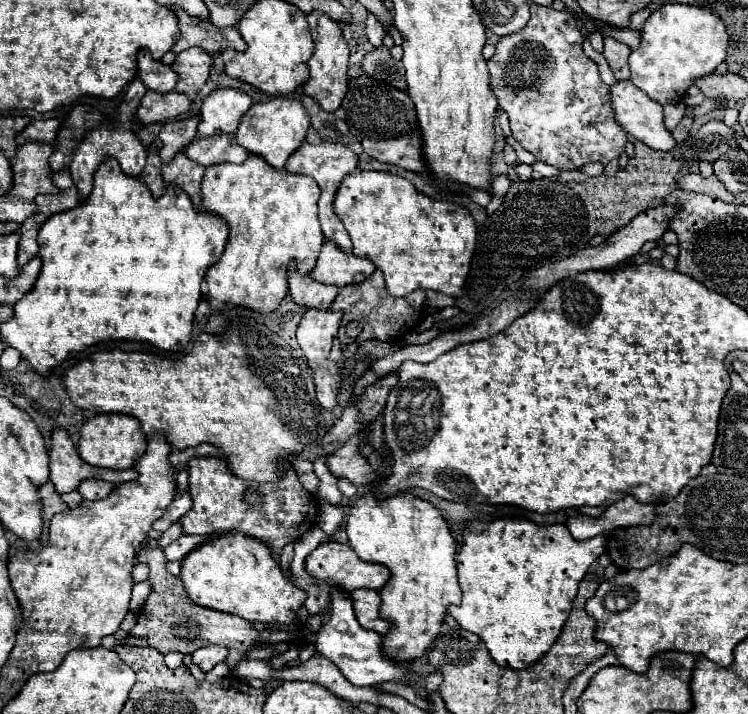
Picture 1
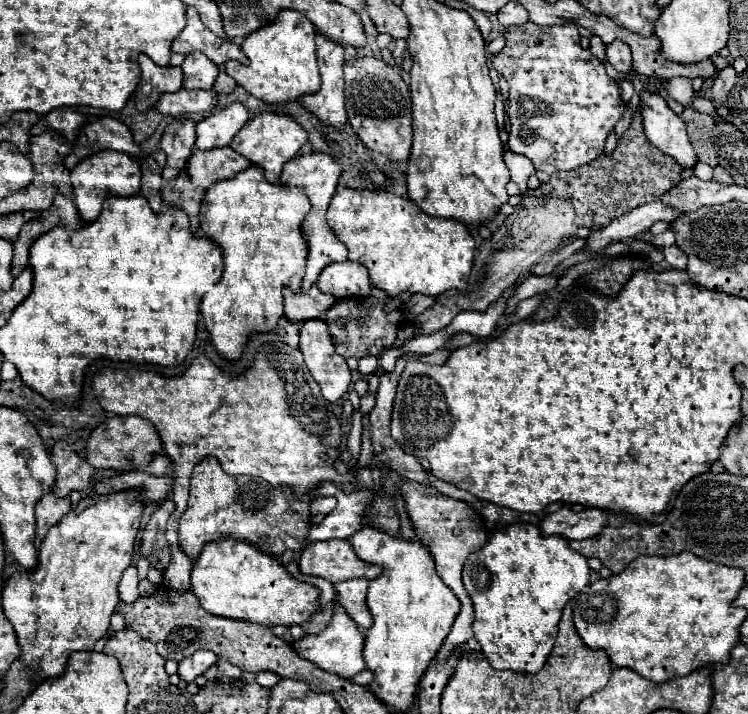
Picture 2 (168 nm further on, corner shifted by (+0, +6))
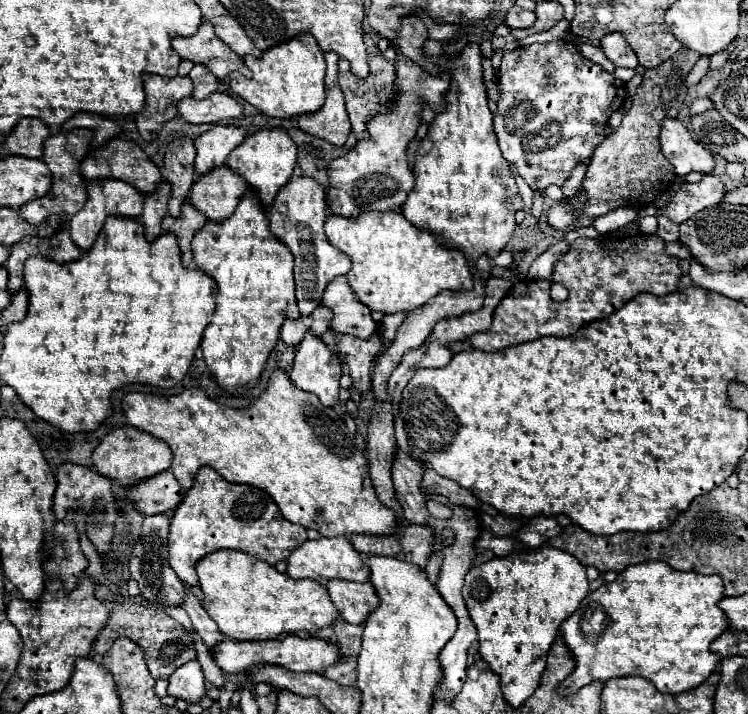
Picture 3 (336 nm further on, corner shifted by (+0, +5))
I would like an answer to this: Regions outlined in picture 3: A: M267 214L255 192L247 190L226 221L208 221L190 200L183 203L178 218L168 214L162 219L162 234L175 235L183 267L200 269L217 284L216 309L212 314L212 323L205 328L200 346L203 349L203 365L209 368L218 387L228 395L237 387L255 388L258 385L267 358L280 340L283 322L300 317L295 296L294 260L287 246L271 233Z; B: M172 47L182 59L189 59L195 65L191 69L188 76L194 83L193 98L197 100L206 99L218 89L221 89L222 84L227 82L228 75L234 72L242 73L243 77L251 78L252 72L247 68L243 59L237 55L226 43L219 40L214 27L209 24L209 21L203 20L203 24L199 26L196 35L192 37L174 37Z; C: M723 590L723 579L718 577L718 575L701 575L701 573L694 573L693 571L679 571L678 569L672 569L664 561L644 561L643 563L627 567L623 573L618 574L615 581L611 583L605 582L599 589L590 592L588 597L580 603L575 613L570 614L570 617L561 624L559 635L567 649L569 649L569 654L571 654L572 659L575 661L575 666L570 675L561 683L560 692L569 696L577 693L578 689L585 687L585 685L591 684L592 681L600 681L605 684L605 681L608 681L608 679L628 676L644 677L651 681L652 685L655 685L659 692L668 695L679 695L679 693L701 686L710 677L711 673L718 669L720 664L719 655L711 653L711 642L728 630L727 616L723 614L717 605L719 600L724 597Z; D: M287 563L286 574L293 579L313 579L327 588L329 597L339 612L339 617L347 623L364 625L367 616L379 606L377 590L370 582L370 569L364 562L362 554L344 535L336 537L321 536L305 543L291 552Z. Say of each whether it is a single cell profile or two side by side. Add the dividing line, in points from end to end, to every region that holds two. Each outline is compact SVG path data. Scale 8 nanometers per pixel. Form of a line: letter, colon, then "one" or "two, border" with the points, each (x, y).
A: two, border (207, 220), (191, 240), (192, 259), (196, 267)
B: two, border (195, 64), (203, 64), (222, 83)
C: one
D: two, border (369, 580), (358, 582), (342, 578), (329, 578), (323, 583)

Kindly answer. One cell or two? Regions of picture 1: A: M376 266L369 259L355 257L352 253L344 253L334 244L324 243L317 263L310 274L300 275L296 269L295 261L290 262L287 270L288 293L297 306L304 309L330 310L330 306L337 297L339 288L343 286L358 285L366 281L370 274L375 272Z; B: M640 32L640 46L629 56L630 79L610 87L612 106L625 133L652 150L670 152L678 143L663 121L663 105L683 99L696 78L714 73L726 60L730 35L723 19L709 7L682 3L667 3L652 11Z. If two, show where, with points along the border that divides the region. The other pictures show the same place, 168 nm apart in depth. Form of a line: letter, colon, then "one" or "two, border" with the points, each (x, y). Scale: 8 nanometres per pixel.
A: two, border (309, 275), (316, 281), (323, 284), (332, 284), (338, 288)
B: two, border (629, 79), (646, 93), (662, 105)

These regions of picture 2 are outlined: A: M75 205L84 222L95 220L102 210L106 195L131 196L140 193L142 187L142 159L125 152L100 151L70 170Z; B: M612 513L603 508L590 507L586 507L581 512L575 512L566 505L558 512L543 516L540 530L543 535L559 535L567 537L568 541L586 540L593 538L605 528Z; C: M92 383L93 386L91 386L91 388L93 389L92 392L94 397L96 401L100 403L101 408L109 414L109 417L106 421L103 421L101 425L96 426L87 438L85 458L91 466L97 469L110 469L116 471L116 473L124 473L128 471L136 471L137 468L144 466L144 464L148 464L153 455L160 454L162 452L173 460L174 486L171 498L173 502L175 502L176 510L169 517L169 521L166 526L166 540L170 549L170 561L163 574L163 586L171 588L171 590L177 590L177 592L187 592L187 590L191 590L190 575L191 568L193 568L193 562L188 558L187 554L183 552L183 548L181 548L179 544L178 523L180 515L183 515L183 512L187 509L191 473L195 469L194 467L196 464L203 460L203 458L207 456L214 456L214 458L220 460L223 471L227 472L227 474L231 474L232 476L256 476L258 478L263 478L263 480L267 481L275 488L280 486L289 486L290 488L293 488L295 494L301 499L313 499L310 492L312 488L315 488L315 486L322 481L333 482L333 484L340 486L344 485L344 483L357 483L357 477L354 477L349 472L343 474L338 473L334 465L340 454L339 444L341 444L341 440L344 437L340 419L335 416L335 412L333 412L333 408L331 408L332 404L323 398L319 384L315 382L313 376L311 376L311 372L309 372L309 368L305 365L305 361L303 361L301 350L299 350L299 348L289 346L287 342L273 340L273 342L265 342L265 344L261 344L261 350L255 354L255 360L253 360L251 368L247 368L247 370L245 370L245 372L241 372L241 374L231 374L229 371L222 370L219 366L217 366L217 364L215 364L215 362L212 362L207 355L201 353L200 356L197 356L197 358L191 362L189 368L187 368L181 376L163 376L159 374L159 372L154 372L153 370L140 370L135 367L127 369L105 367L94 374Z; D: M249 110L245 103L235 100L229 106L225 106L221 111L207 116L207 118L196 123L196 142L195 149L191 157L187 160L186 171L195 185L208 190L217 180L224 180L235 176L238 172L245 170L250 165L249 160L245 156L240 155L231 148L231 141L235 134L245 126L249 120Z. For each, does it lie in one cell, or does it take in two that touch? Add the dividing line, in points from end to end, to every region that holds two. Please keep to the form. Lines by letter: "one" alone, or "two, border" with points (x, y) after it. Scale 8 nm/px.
A: one
B: one
C: two, border (109, 416), (112, 414), (133, 414), (144, 417), (158, 434), (163, 451)
D: two, border (229, 145), (207, 148), (205, 150), (195, 148)

